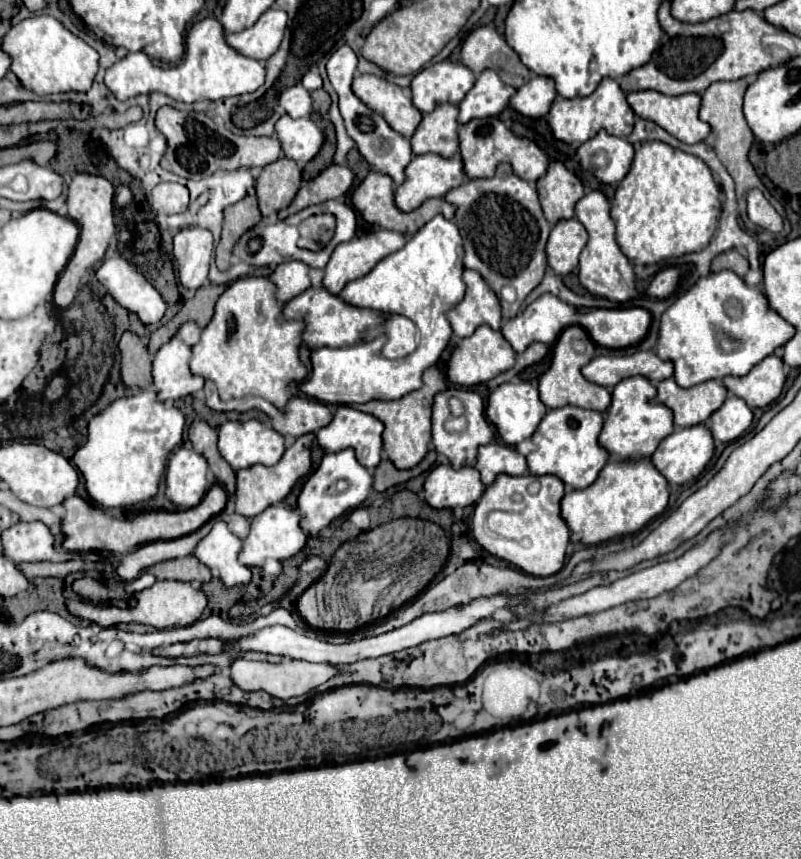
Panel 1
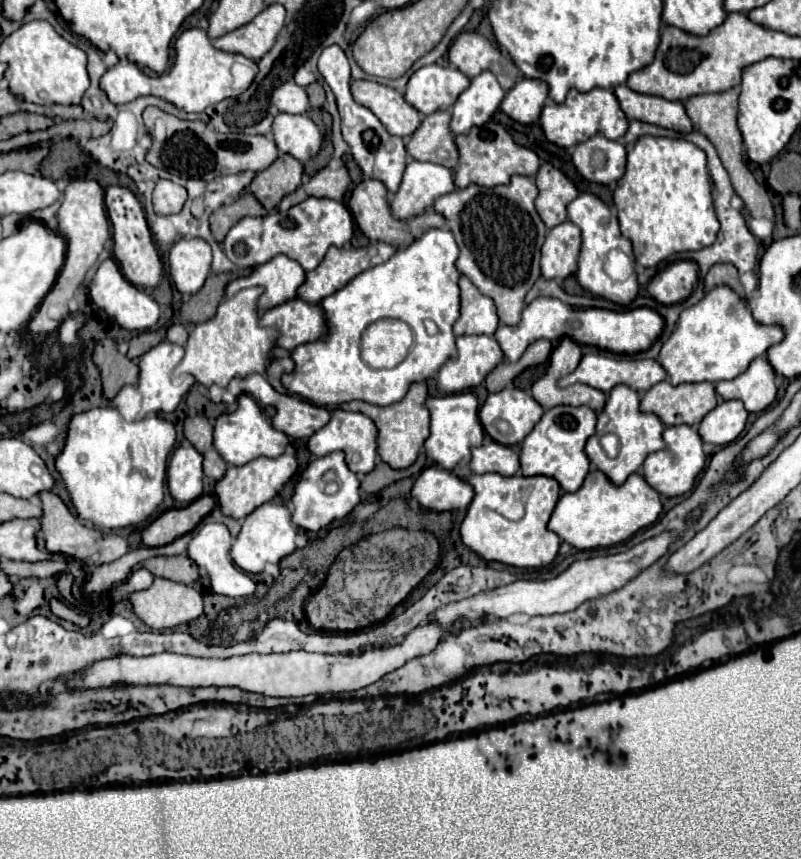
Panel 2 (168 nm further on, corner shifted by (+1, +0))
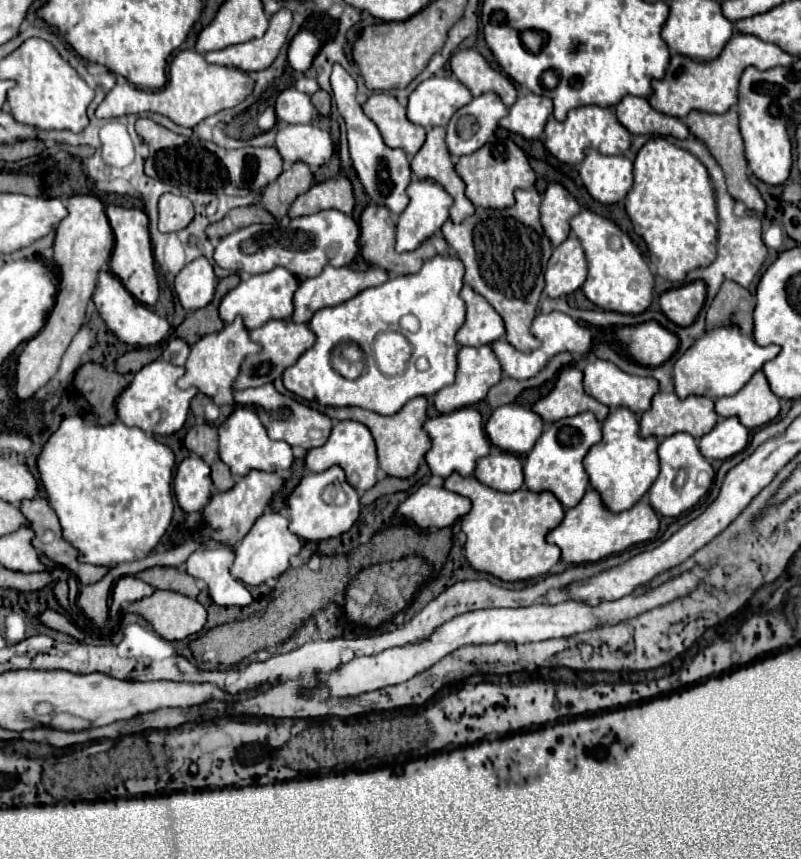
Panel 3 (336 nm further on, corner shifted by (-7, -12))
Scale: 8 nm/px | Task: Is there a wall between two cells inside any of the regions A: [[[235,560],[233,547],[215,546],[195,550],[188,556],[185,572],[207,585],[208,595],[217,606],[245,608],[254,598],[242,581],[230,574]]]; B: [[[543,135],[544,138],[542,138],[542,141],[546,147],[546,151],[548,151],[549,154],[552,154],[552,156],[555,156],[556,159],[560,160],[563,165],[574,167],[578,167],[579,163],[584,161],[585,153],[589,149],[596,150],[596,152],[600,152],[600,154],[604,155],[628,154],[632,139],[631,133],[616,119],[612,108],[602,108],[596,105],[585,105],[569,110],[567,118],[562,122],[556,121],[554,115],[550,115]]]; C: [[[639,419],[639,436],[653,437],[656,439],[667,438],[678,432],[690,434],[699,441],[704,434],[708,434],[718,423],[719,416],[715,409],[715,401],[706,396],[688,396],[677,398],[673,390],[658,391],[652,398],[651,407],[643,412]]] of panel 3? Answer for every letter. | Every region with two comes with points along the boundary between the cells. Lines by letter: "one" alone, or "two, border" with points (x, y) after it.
A: one
B: one
C: one

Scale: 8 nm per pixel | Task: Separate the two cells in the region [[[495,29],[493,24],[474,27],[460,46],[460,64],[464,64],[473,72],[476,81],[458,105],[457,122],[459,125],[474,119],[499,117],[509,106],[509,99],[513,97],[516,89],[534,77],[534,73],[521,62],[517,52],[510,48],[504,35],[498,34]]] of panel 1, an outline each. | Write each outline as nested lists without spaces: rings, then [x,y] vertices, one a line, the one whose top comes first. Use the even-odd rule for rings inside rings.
[[[493,24],[474,27],[473,30],[465,37],[462,45],[460,46],[459,59],[460,64],[464,64],[467,66],[475,77],[481,75],[483,70],[495,70],[497,71],[497,75],[504,82],[504,84],[508,84],[509,86],[513,86],[513,88],[517,89],[526,82],[531,80],[531,77],[534,77],[534,73],[532,73],[523,62],[521,62],[521,58],[519,58],[517,52],[510,48],[509,43],[506,42],[504,35],[498,34],[496,28]]]
[[[483,70],[476,77],[473,88],[467,92],[465,98],[458,105],[459,125],[474,119],[499,117],[509,106],[509,99],[516,89],[504,84],[495,70]]]

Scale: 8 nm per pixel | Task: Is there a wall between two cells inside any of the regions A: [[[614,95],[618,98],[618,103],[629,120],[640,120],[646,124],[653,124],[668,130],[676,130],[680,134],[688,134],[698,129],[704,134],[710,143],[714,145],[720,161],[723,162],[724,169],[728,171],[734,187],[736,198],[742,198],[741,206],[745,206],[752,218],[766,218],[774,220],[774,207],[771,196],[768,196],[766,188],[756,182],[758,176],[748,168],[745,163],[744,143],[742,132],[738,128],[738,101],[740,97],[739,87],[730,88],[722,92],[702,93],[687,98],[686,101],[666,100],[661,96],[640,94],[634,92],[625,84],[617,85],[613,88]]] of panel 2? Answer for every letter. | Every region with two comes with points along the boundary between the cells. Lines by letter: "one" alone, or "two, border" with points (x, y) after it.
A: two, border (683, 101), (685, 112), (695, 128)

